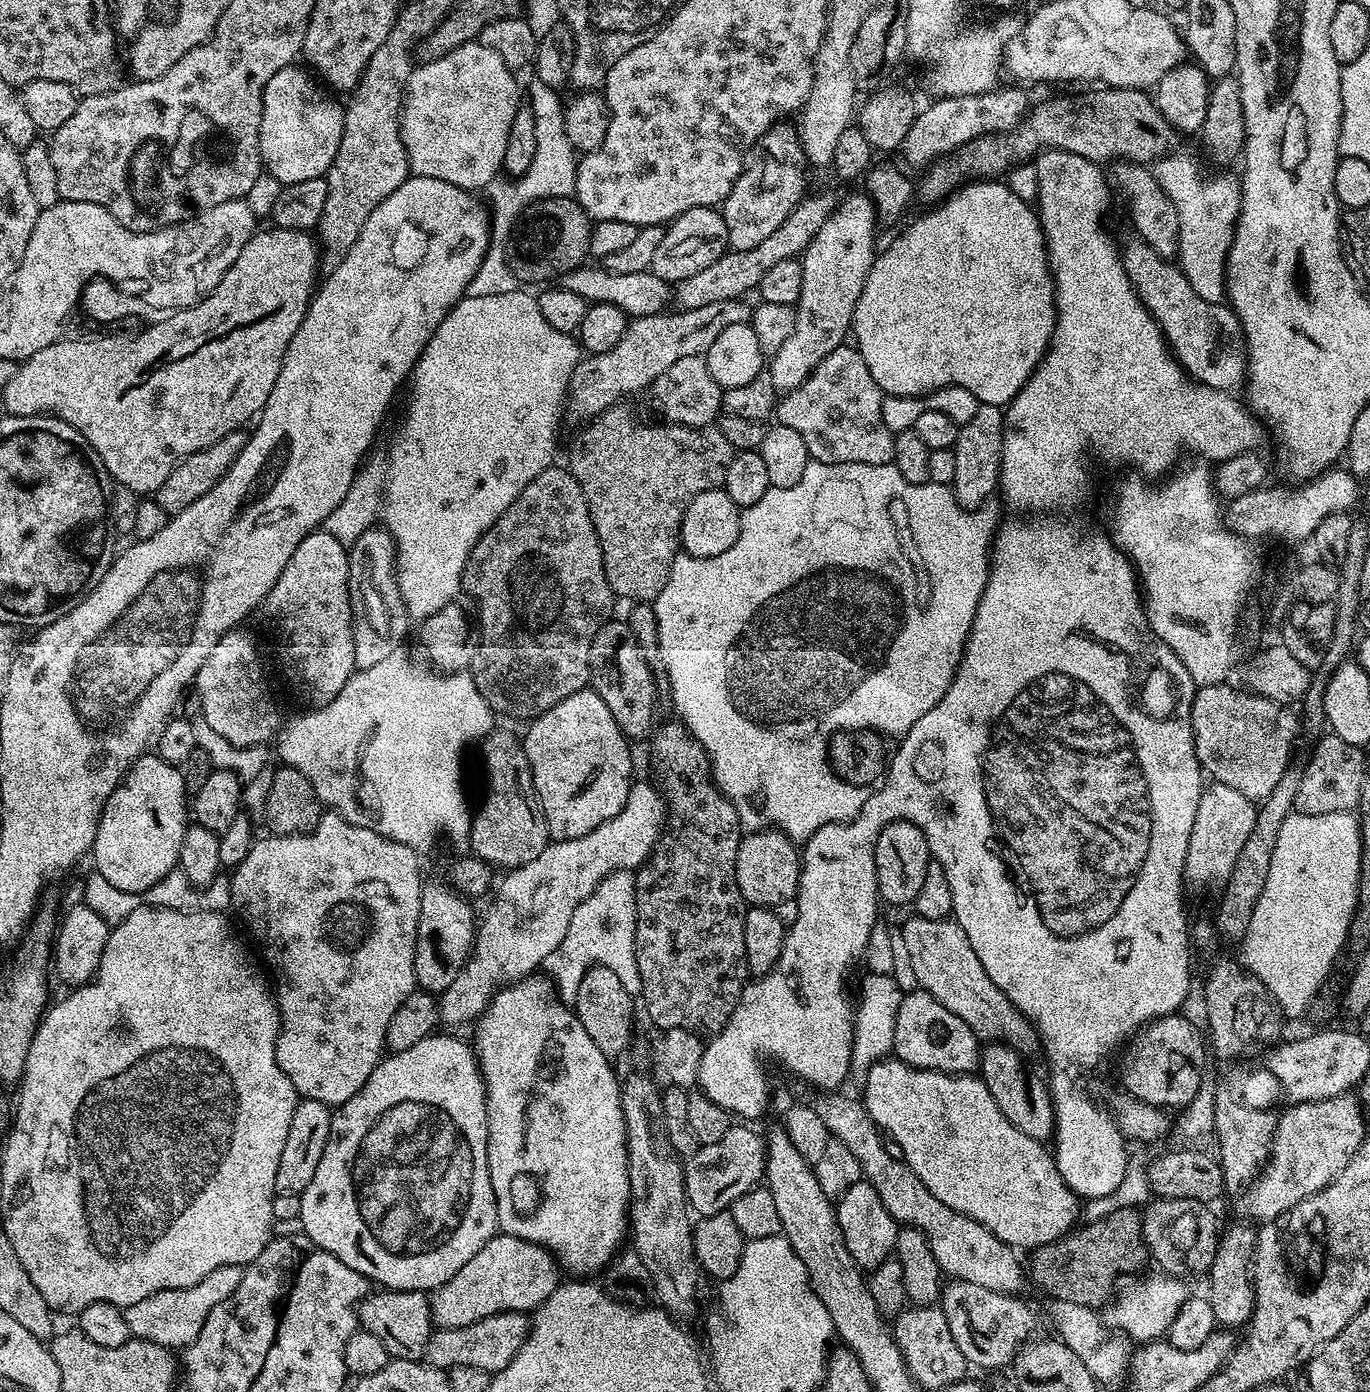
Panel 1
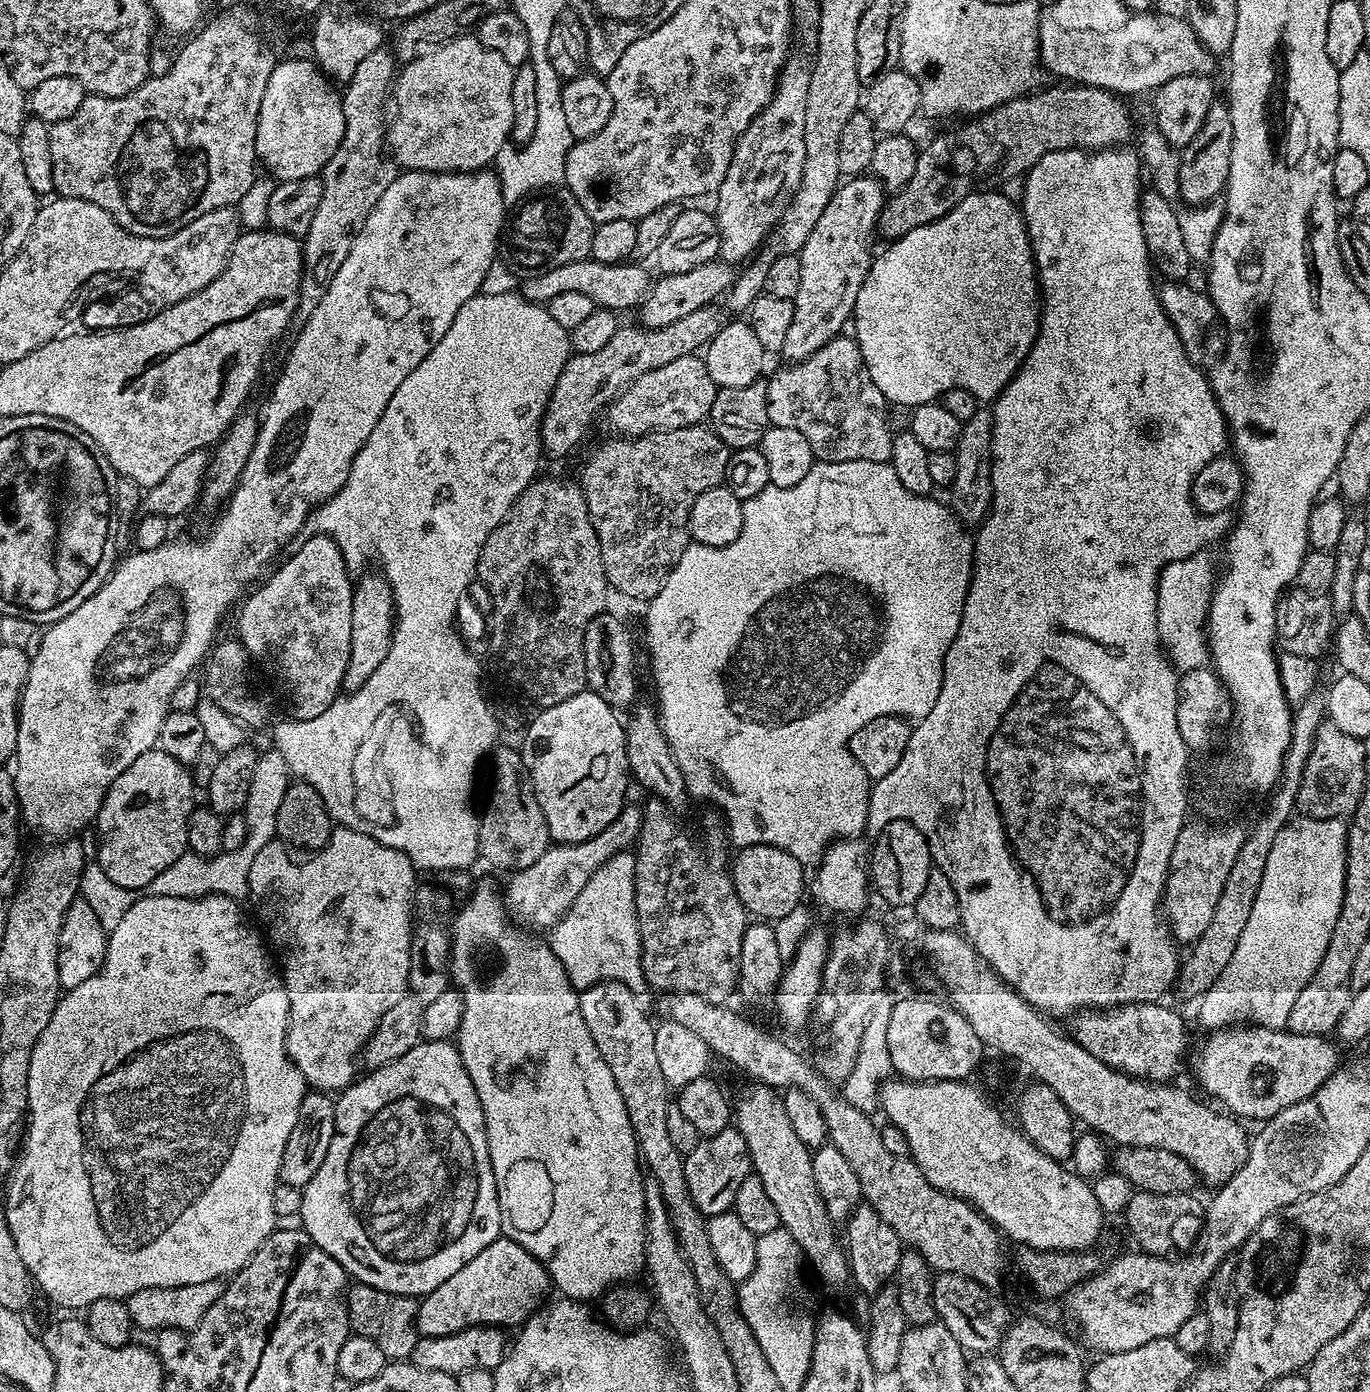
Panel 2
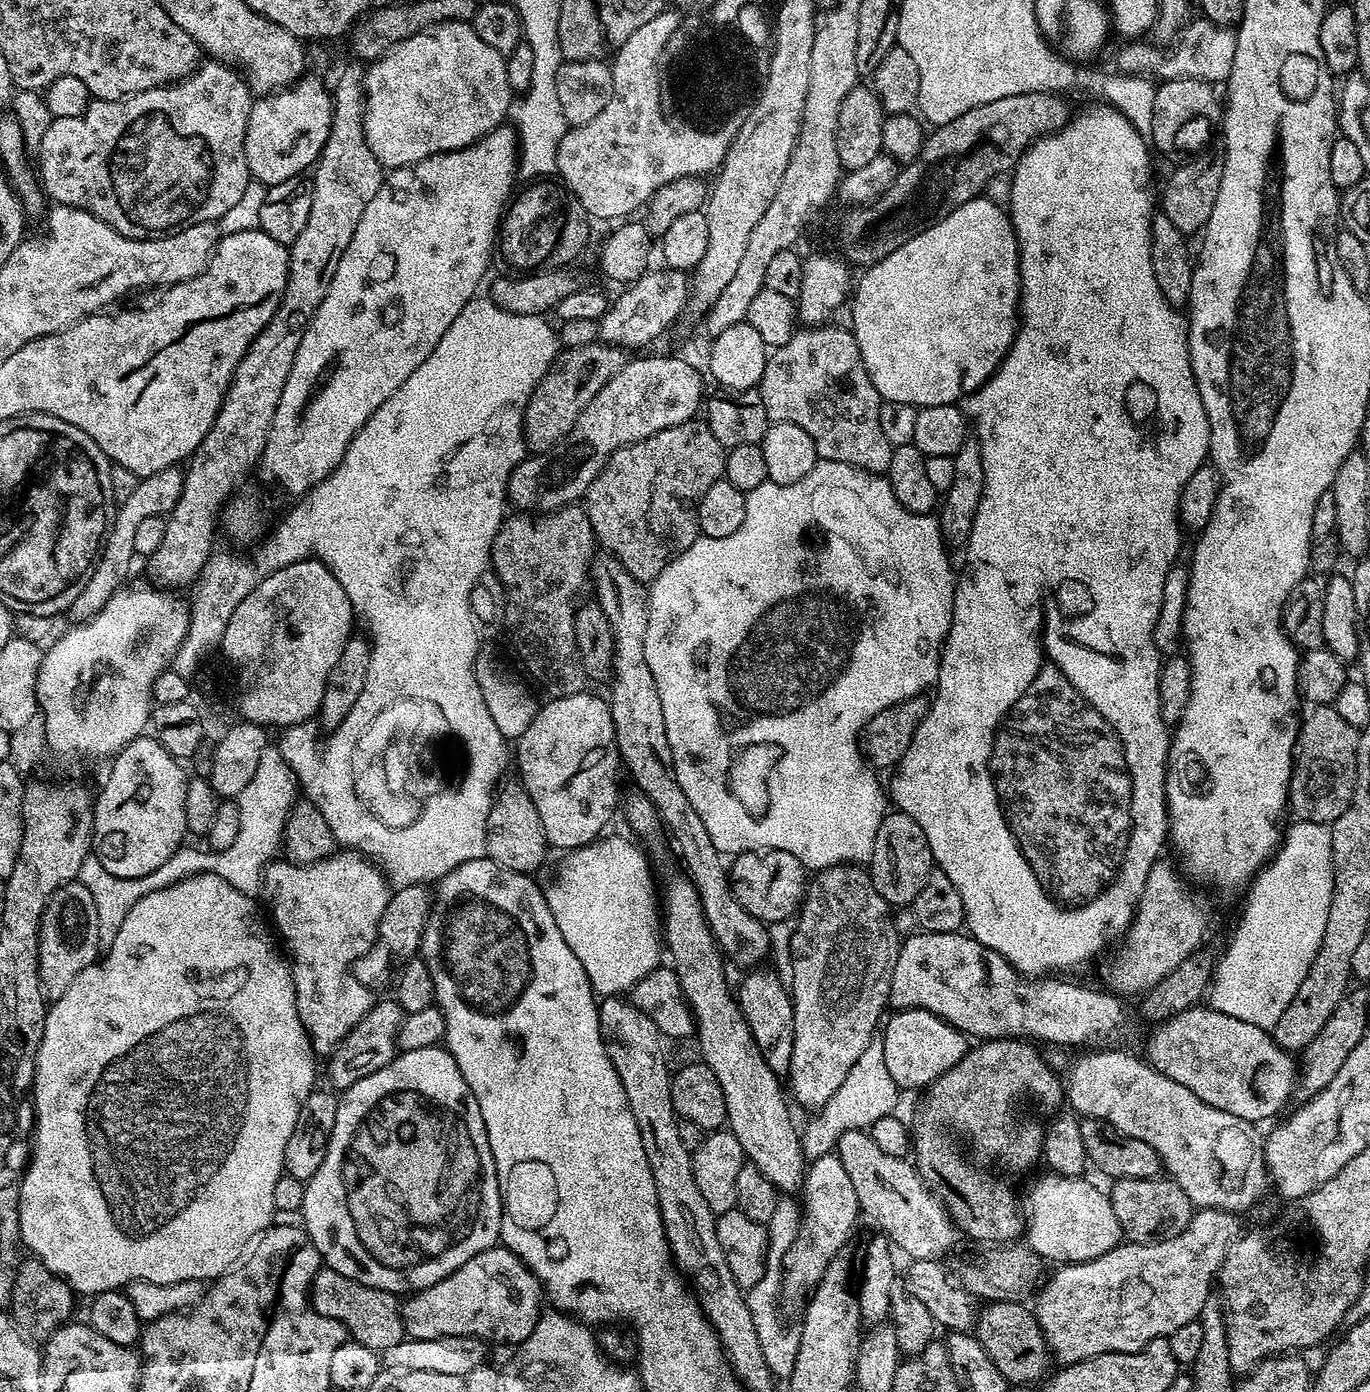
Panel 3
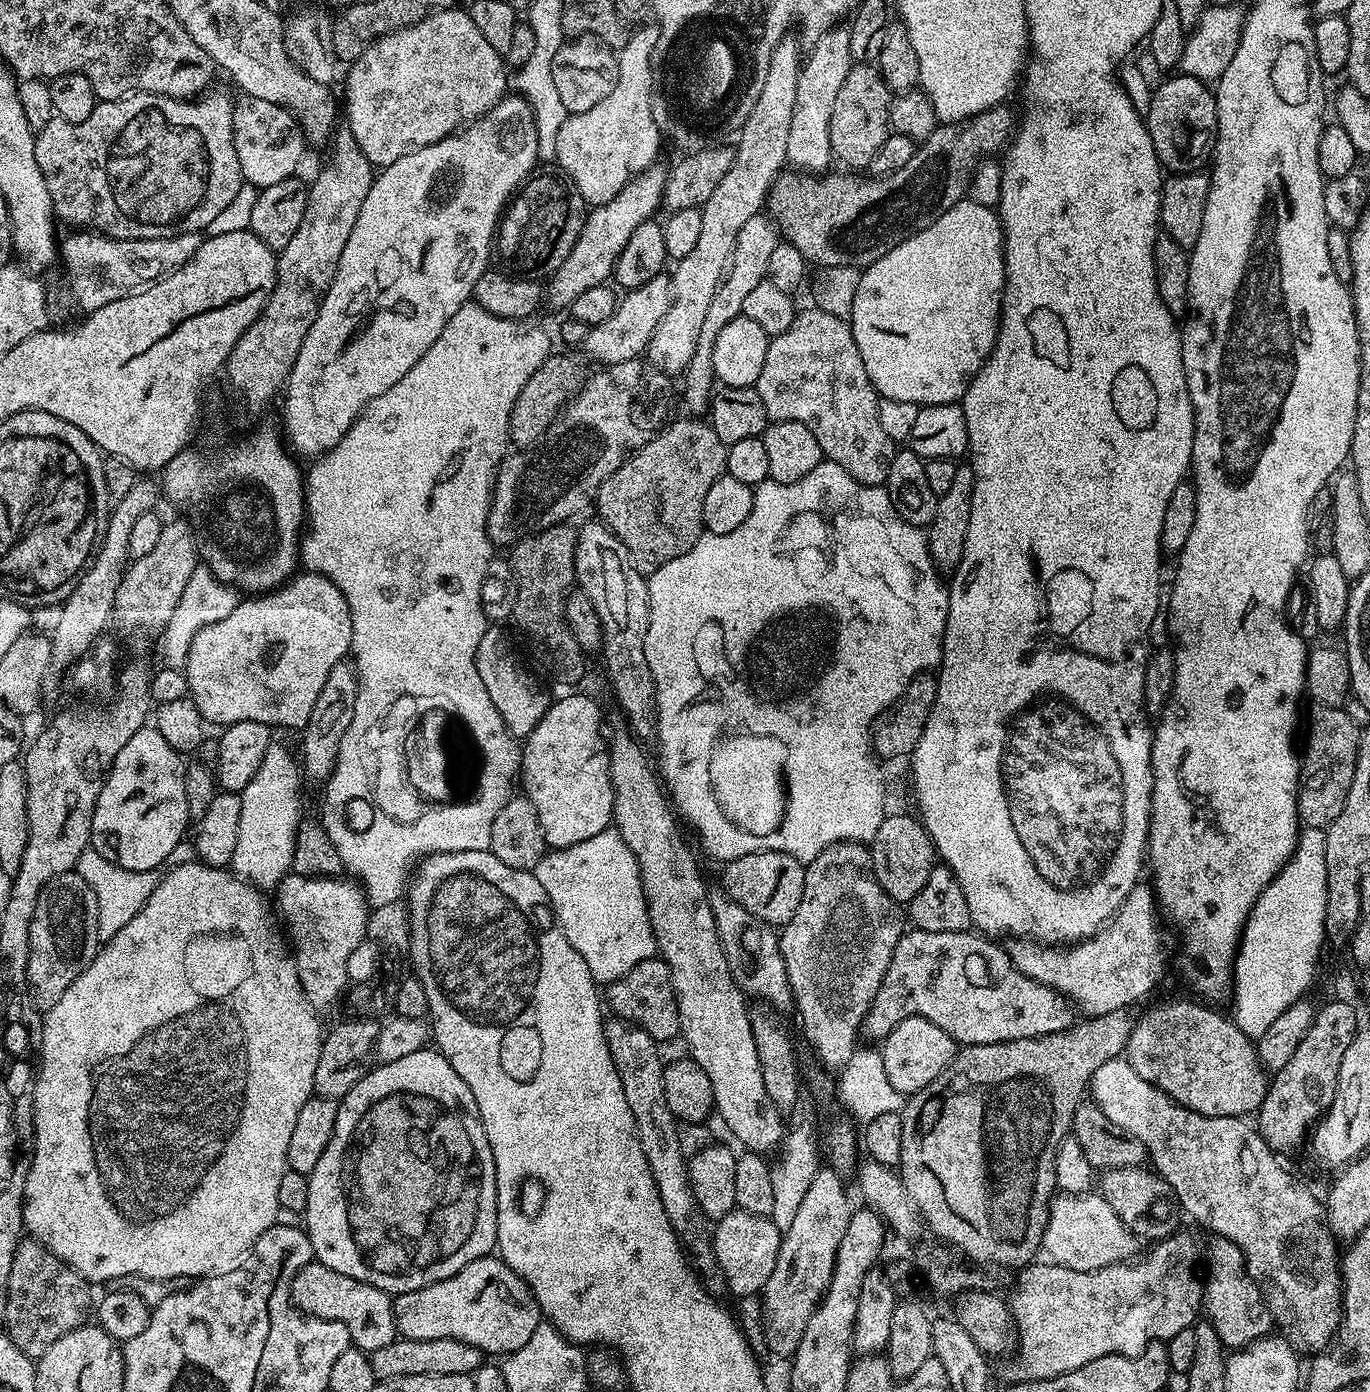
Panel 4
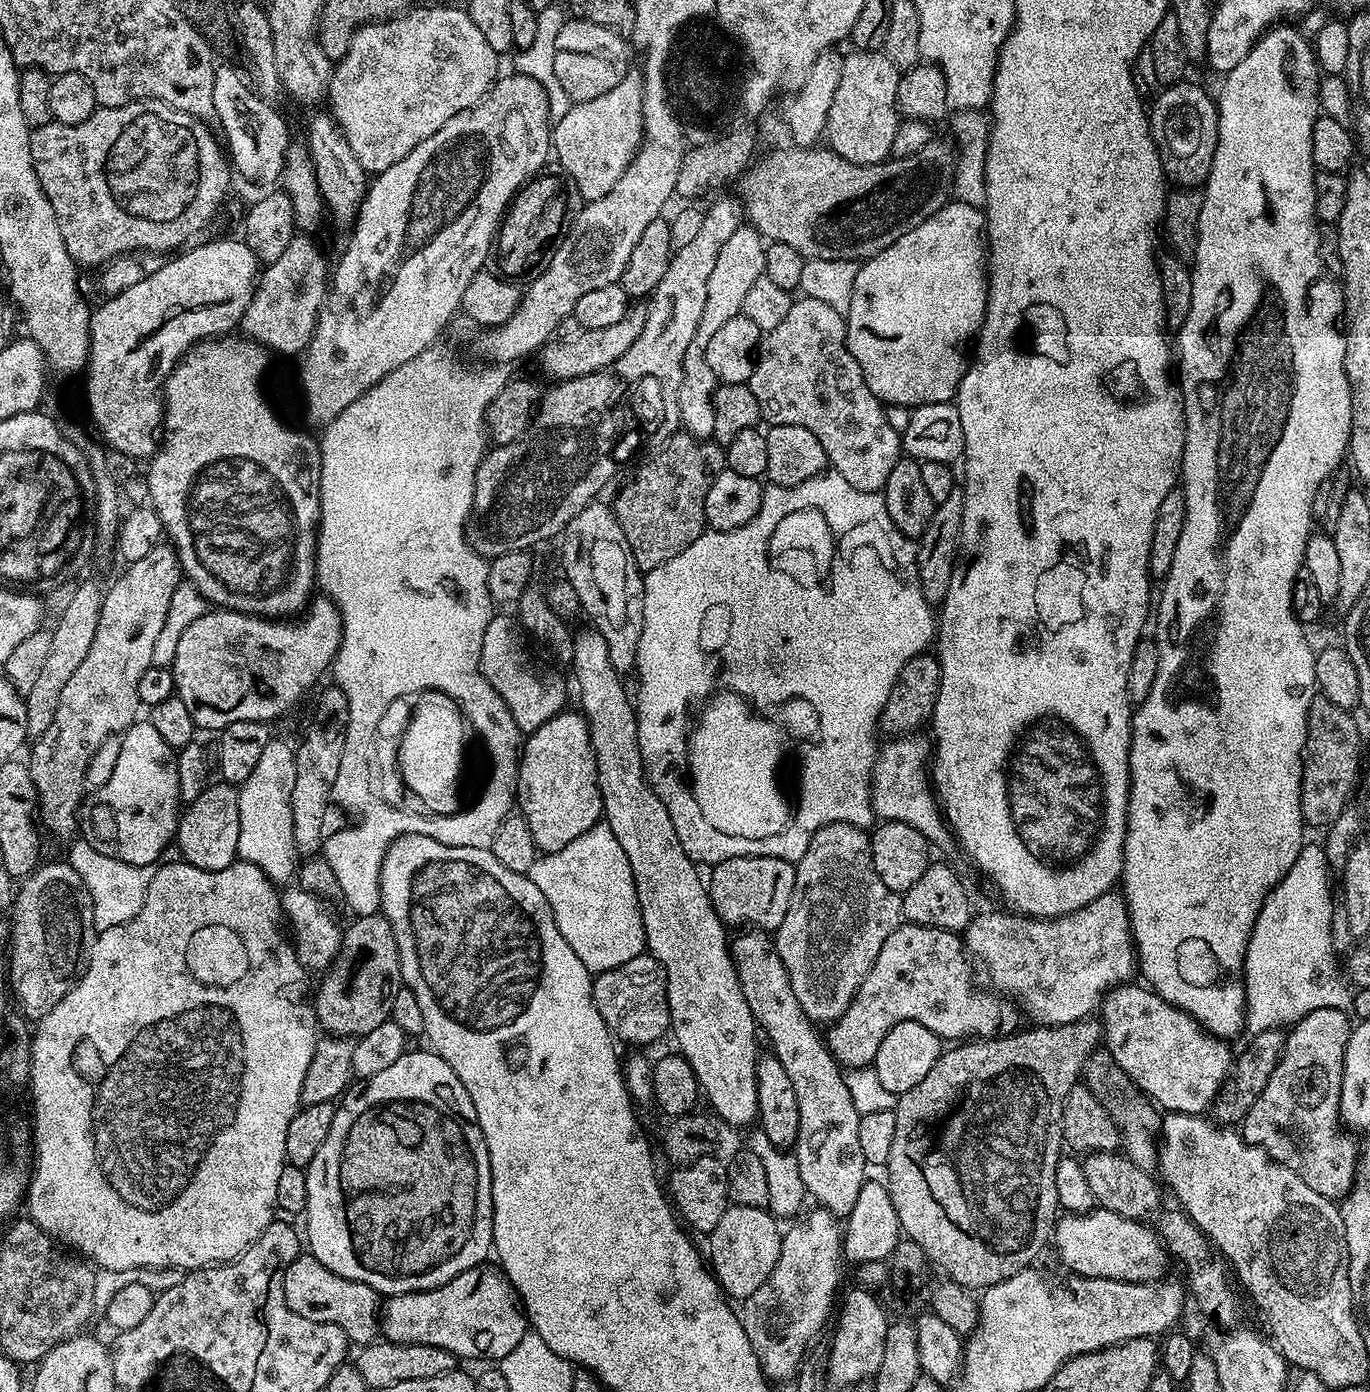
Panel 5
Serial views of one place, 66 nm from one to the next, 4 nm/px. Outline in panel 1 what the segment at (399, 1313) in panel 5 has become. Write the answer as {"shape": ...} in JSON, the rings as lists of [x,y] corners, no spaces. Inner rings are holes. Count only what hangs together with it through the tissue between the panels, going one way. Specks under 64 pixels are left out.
{"shape":[[[497,1234],[490,1238],[490,1242],[486,1242],[486,1246],[482,1246],[482,1250],[478,1250],[478,1254],[474,1254],[474,1258],[470,1258],[470,1262],[466,1262],[466,1266],[462,1266],[462,1270],[458,1270],[458,1274],[454,1274],[454,1278],[450,1278],[450,1282],[431,1293],[432,1322],[436,1328],[457,1328],[470,1326],[482,1318],[503,1312],[528,1314],[546,1302],[546,1298],[550,1298],[550,1294],[554,1294],[561,1283],[562,1272],[558,1261],[548,1249],[517,1236]]]}

